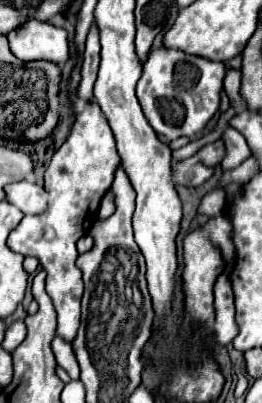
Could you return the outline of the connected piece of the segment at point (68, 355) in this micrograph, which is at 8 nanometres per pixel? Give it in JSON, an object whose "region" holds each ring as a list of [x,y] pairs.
{"region":[[[55,337],[53,339],[53,353],[55,353],[57,365],[63,367],[71,379],[79,379],[79,365],[77,365],[73,347],[67,341],[61,341],[61,337]]]}

